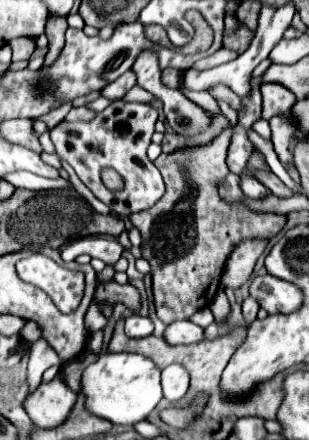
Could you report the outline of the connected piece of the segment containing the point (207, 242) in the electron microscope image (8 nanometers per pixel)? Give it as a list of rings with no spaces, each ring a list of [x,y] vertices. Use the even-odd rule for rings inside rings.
[[[230,124],[204,146],[160,154],[154,164],[166,182],[166,192],[152,208],[130,216],[142,232],[142,254],[152,266],[156,314],[164,324],[184,320],[212,302],[224,264],[242,240],[270,240],[284,230],[286,216],[244,212],[240,204],[230,206],[220,200],[218,184],[230,172],[226,154],[232,134]]]

